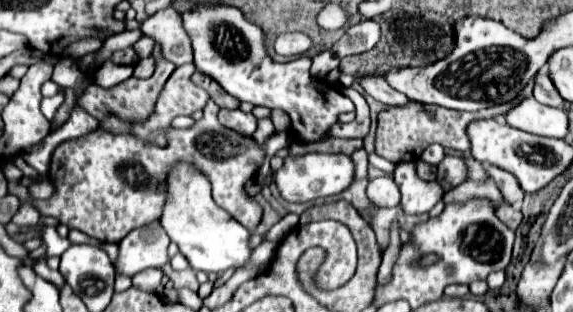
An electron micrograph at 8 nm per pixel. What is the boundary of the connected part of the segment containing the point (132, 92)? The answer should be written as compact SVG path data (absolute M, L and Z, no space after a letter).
M155 46L153 56L157 58L157 70L155 70L155 74L153 74L151 78L147 78L147 80L129 78L129 80L125 80L125 82L121 82L121 84L117 84L117 86L113 86L113 88L107 88L107 90L89 84L89 86L85 88L85 92L79 96L79 106L81 106L83 110L87 110L91 116L95 116L99 122L101 122L107 114L119 116L121 120L127 120L127 122L145 122L145 120L153 114L155 102L157 102L159 92L163 90L167 78L169 78L171 72L175 70L175 64L165 62L165 60L161 58L159 46Z

